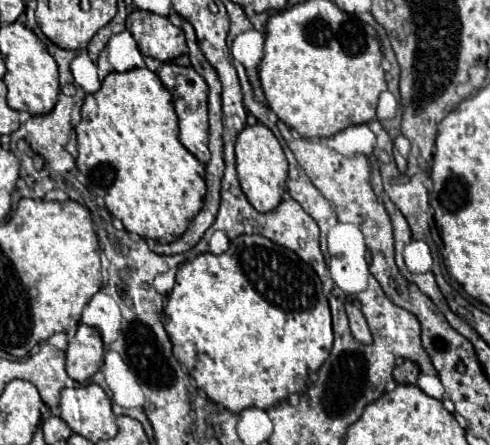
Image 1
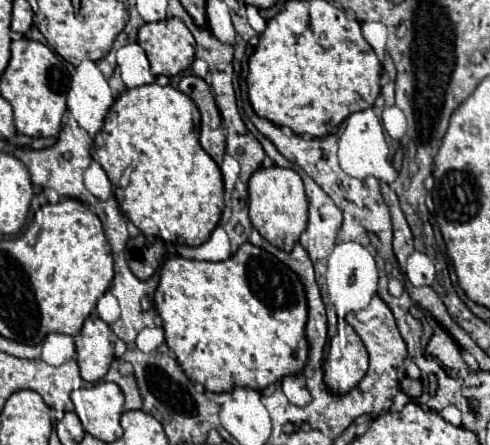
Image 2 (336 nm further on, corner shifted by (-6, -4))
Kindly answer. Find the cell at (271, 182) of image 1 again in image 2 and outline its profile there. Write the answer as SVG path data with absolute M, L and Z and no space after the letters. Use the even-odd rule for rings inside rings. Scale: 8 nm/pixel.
M260 167L248 181L247 206L249 218L258 233L272 245L290 251L308 223L308 201L300 175L286 167Z

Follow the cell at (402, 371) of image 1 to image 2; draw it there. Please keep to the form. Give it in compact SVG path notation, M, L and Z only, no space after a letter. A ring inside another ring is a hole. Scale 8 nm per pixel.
M404 377L404 379L400 381L400 389L402 389L408 397L418 399L418 397L420 397L420 393L422 393L422 383L420 383L420 379L410 379L410 377Z

